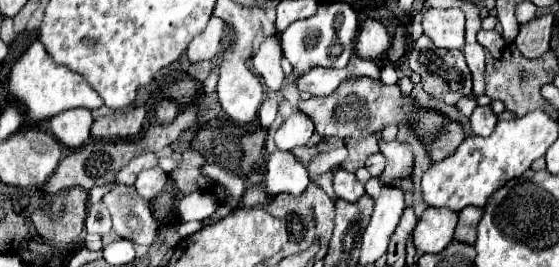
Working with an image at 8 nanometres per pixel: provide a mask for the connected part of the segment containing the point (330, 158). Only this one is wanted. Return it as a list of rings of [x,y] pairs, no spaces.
[[[336,148],[336,150],[328,150],[328,152],[322,152],[322,154],[316,154],[312,156],[310,164],[308,164],[308,172],[310,174],[324,174],[324,172],[330,172],[332,168],[340,166],[340,162],[348,156],[346,148]]]

